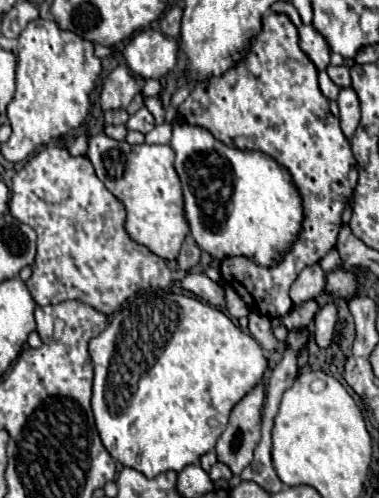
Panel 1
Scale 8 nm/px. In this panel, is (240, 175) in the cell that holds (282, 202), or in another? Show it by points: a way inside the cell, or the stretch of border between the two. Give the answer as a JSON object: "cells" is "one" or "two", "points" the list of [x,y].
{"cells":"one","points":[[280,205]]}

